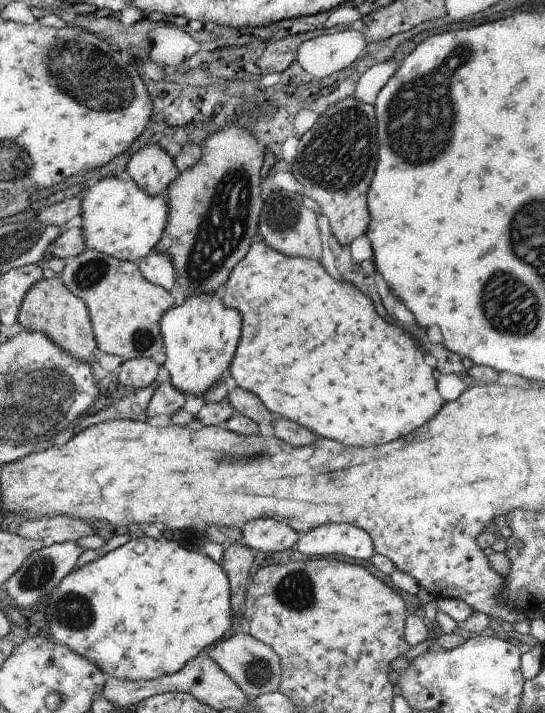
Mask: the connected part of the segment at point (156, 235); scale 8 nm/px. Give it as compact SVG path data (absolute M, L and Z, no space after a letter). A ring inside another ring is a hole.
M127 176L101 178L83 192L83 240L91 250L101 252L103 256L113 256L115 260L137 264L157 246L167 226L167 214L169 202L165 192L159 196L149 196L141 192L141 188Z

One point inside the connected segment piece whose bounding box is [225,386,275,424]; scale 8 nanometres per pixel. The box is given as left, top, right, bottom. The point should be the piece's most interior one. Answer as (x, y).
(243, 402)

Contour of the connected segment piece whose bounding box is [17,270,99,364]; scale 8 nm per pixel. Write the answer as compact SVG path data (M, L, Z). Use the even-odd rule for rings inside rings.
M55 270L55 274L57 276L37 280L27 290L27 294L23 296L23 302L19 306L17 322L29 332L43 332L55 344L59 344L59 348L67 350L71 356L77 356L79 360L93 364L99 358L99 352L97 352L97 342L93 336L93 326L91 326L87 306L79 296L75 296L71 290L65 288L57 270Z

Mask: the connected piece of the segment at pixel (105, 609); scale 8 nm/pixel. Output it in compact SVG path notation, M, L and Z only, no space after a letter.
M135 538L129 540L127 544L111 550L109 554L101 556L95 562L89 562L85 566L81 566L79 570L67 574L59 586L51 592L51 606L47 600L45 606L45 616L47 616L47 626L51 626L51 636L53 640L59 640L61 646L67 646L71 652L89 658L97 664L97 668L107 674L109 678L123 678L123 680L157 680L161 676L169 676L175 674L179 670L183 670L183 664L187 660L197 658L199 654L203 654L205 648L209 648L211 644L217 644L227 630L231 630L231 622L235 620L233 616L233 608L231 608L231 586L229 586L229 578L225 574L225 570L221 568L221 564L217 564L215 560L211 560L209 556L205 556L203 552L193 552L187 550L185 546L177 544L177 542L167 542L167 540L153 540L153 538Z

